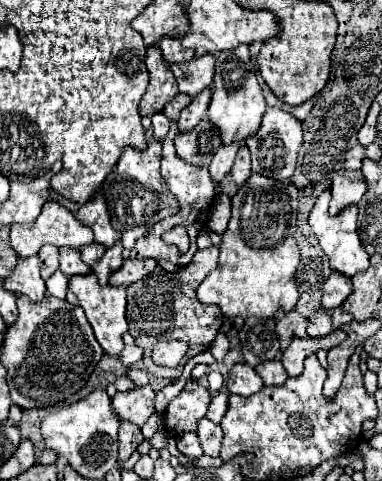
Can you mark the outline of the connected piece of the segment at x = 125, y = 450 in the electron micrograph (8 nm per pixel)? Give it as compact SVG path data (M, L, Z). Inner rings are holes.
M122 421L118 431L118 461L126 461L142 441L144 441L144 435L140 427Z

